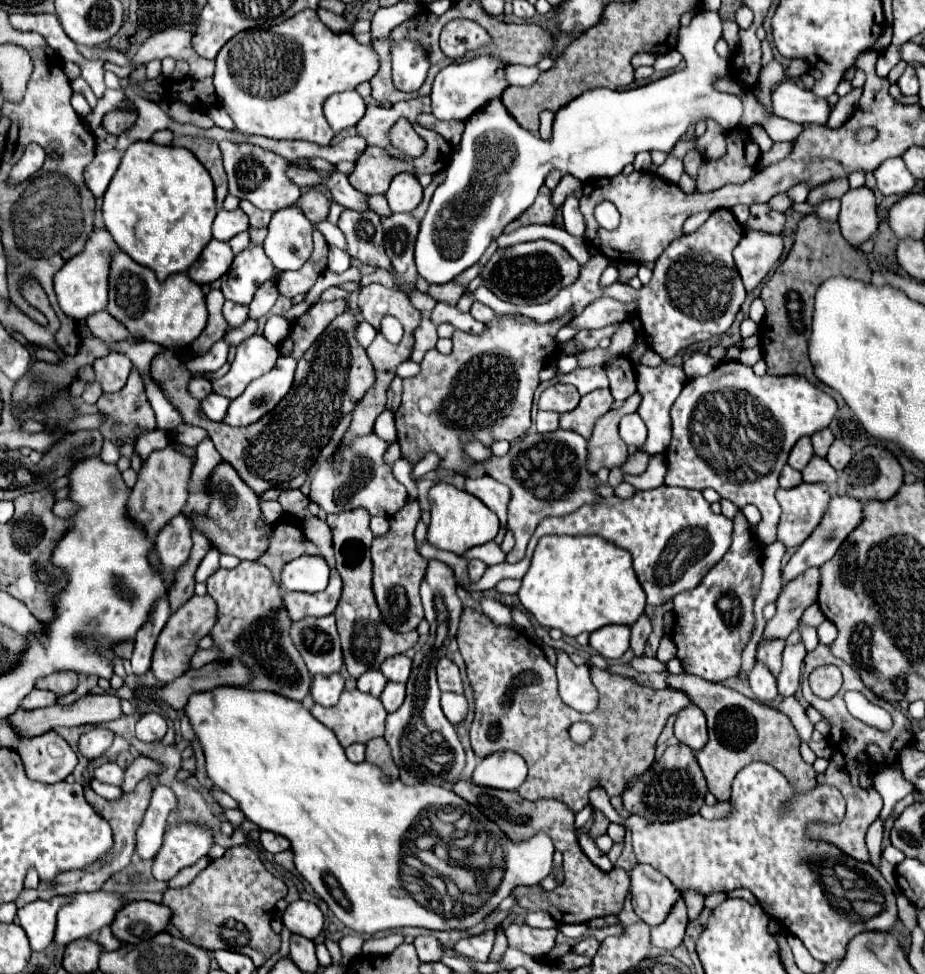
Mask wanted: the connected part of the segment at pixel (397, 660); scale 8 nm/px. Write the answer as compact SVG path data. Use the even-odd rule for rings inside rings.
M405 654L387 658L387 660L381 664L381 672L383 672L383 676L385 676L389 682L401 682L401 684L403 684L403 682L407 682L409 672L411 672L411 660L409 660Z

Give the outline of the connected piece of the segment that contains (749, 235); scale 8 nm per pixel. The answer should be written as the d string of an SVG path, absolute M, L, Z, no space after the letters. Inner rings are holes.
M745 232L737 248L733 250L737 272L747 292L753 292L757 284L769 274L773 264L781 258L783 238L767 232Z

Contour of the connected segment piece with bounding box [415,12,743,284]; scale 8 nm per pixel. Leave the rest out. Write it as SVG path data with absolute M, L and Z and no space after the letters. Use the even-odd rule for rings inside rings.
M699 12L697 16L693 16L689 26L681 26L679 42L677 42L677 52L681 52L681 56L687 62L683 70L677 70L669 76L663 76L639 88L629 88L629 90L593 88L583 92L581 96L573 98L569 104L561 106L561 110L555 112L553 132L549 140L543 140L535 134L529 134L525 128L521 128L517 120L509 116L501 100L489 100L487 108L481 108L481 112L473 114L469 122L465 122L461 150L451 156L451 162L447 166L447 176L443 184L437 186L433 200L429 204L429 210L421 220L421 228L415 244L417 272L429 284L445 284L453 280L457 274L461 274L463 270L467 270L469 266L473 266L487 250L487 246L503 232L503 228L535 202L539 188L543 186L547 174L553 170L559 170L561 174L571 174L583 182L589 178L609 178L619 174L627 164L631 164L639 152L661 150L661 152L667 152L667 160L657 170L657 174L663 180L677 184L684 172L684 167L683 161L672 155L671 148L681 138L681 134L685 134L685 130L691 124L699 124L709 118L729 132L731 128L739 126L739 120L743 114L743 106L737 96L715 90L715 82L729 76L729 60L721 58L715 52L715 42L721 38L721 24L723 20L717 12ZM485 168L493 168L493 176L485 176Z

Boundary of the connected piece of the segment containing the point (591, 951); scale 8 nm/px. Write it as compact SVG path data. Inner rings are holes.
M583 938L577 946L571 948L571 954L586 955L593 958L599 948L599 942L595 938Z

